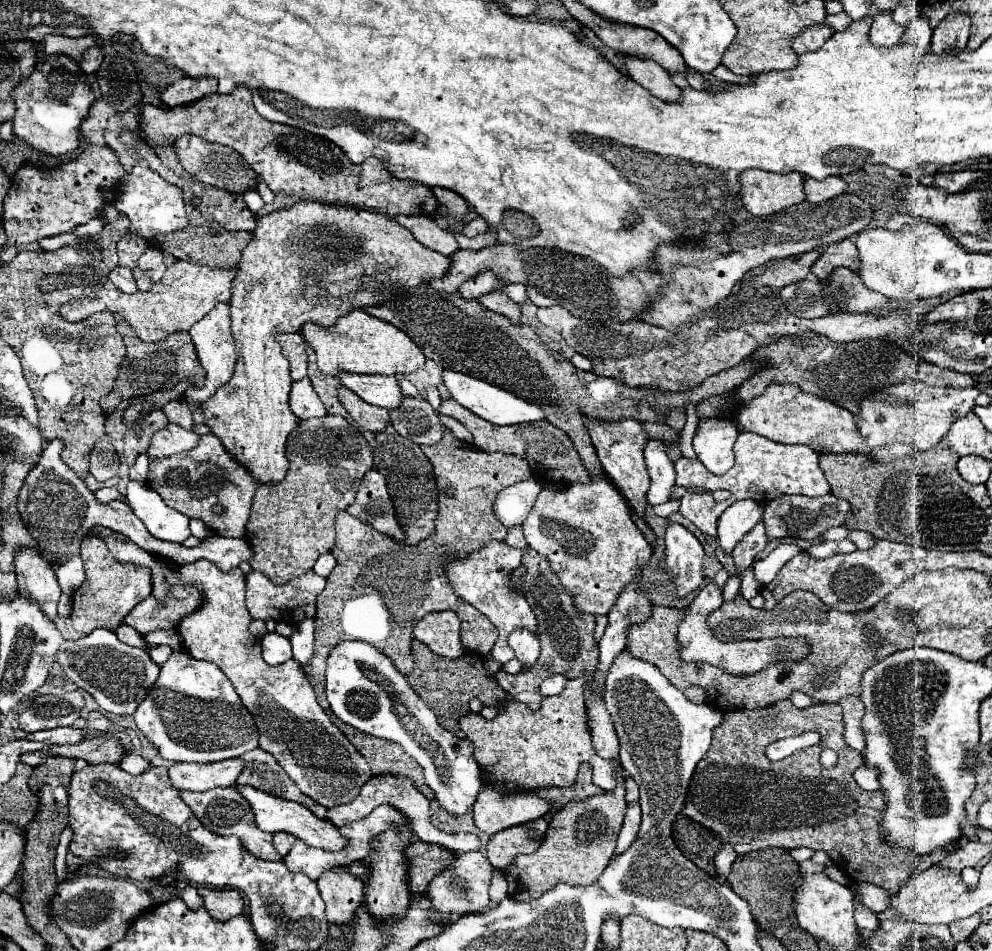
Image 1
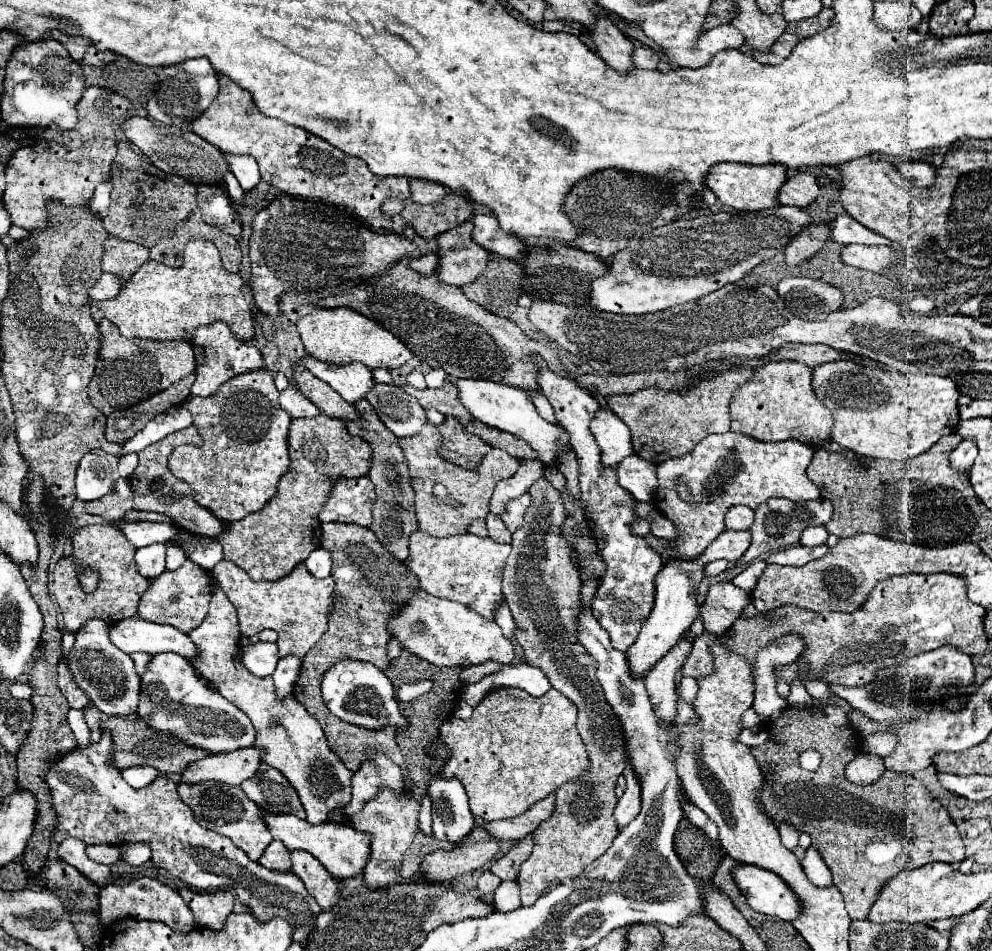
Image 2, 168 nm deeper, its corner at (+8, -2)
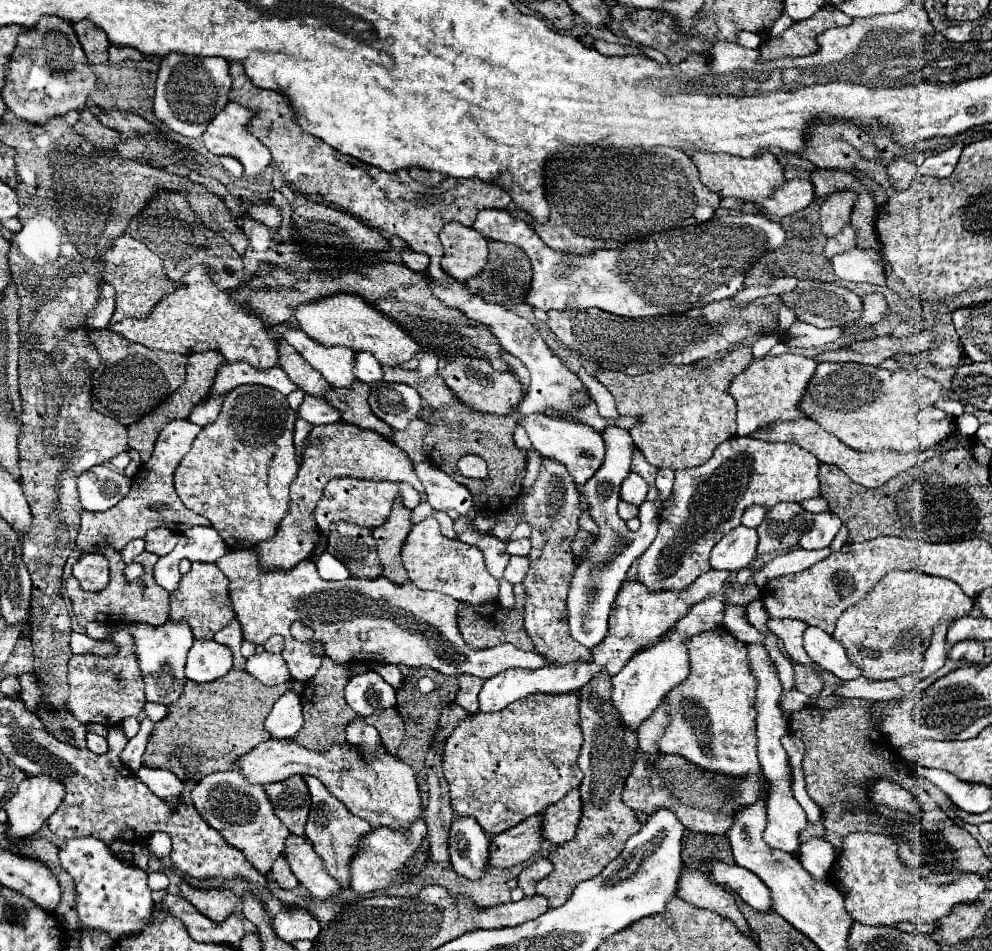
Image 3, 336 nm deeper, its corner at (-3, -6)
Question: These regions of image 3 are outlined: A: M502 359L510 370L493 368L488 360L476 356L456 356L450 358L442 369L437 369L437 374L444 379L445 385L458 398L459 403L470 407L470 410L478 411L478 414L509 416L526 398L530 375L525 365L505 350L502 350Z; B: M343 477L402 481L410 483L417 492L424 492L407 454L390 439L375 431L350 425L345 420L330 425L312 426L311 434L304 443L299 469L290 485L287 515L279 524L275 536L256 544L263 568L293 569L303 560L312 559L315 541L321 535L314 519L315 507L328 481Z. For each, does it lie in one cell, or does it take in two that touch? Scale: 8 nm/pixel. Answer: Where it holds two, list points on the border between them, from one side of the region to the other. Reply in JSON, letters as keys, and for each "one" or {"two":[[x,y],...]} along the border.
{"A":{"two":[[510,370],[514,372],[526,391]]},"B":"one"}

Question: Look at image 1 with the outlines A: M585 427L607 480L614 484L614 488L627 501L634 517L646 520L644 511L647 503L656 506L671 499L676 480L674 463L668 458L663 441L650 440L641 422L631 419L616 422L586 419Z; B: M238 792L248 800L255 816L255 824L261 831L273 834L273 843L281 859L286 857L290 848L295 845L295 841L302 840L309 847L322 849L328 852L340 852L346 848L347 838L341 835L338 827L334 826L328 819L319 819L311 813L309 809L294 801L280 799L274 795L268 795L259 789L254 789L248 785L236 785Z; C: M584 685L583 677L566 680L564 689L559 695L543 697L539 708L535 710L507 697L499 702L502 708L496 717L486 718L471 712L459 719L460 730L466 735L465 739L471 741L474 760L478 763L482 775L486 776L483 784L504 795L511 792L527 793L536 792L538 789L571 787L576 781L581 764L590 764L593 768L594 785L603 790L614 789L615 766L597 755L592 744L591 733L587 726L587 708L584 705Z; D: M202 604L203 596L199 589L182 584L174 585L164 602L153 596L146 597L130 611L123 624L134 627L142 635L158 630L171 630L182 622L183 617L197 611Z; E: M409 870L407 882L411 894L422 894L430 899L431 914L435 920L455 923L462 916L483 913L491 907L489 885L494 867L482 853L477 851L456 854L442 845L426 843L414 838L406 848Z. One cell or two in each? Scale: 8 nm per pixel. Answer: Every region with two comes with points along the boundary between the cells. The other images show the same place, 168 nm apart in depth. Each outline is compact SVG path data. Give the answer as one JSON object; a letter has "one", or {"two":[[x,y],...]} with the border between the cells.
{"A":{"two":[[651,440],[643,449],[643,463],[648,475],[647,502]]},"B":{"two":[[273,834],[278,831],[288,832],[296,840]]},"C":"one","D":"one","E":{"two":[[457,854],[453,865],[438,872],[428,883],[425,892]]}}

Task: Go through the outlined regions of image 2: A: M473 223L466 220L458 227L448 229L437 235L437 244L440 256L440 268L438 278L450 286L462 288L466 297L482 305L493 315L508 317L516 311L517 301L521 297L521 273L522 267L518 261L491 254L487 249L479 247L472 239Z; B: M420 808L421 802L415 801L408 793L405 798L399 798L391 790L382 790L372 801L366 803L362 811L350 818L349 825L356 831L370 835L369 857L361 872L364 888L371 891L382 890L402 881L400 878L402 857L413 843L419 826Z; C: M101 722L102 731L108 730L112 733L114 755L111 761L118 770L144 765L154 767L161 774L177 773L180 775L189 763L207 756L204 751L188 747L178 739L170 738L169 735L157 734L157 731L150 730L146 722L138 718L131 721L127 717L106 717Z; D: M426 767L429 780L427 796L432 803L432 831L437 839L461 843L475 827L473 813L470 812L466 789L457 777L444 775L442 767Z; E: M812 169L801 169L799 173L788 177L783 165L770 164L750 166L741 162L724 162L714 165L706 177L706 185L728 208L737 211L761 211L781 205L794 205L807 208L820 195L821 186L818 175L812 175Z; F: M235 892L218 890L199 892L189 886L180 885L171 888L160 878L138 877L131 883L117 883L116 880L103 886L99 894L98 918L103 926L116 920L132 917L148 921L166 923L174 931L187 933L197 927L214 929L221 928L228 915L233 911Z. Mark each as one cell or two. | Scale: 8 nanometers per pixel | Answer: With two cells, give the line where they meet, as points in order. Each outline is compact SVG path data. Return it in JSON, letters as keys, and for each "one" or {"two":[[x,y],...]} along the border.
{"A":{"two":[[491,254],[483,272],[462,288]]},"B":"one","C":"one","D":"one","E":{"two":[[789,177],[778,191],[777,200],[779,203]]},"F":{"two":[[178,887],[179,895],[190,909],[197,926]]}}

